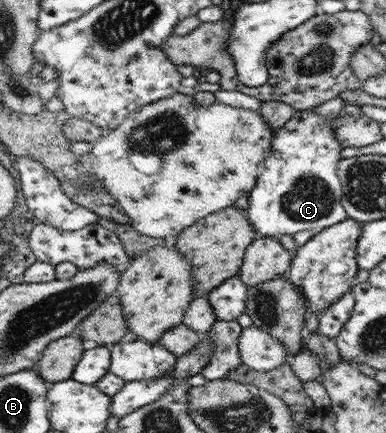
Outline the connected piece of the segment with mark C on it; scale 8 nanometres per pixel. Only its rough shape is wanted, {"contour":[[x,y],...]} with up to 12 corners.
{"contour":[[301,110],[274,131],[247,210],[258,237],[350,218],[344,147]]}

